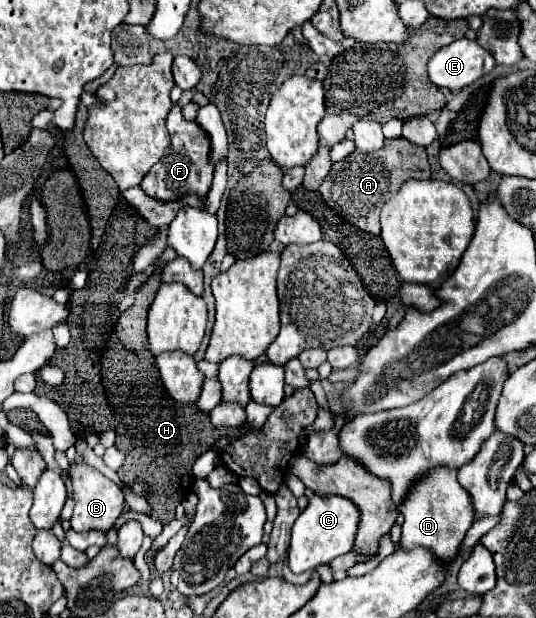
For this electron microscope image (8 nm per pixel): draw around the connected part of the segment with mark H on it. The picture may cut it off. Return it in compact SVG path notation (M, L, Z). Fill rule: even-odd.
M160 271L154 273L142 291L136 295L136 303L122 313L120 325L104 329L104 339L98 335L94 345L98 351L92 359L98 359L98 371L102 373L102 387L114 411L116 449L126 453L126 463L118 469L118 477L126 485L144 481L148 485L146 501L152 509L150 517L162 525L176 517L176 507L190 493L194 481L192 465L208 449L212 449L224 435L240 435L234 429L218 429L210 423L208 415L202 415L194 405L174 403L160 381L156 361L148 351L146 337L146 313L160 287Z

